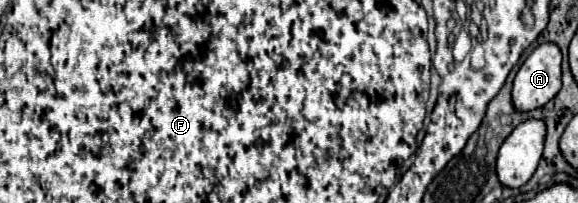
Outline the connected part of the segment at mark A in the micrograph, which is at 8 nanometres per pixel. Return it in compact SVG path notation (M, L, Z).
M539 44L521 64L513 82L513 104L521 112L543 108L561 90L561 60L557 44Z

